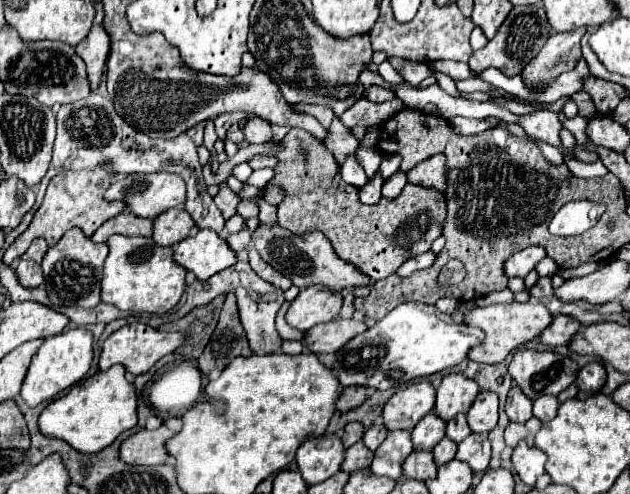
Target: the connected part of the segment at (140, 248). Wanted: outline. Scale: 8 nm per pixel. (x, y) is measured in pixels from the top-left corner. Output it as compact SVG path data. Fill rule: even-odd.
M112 236L108 242L108 258L102 270L100 300L128 312L166 314L172 310L186 288L186 270L172 262L172 248L158 246L152 238L142 236Z

